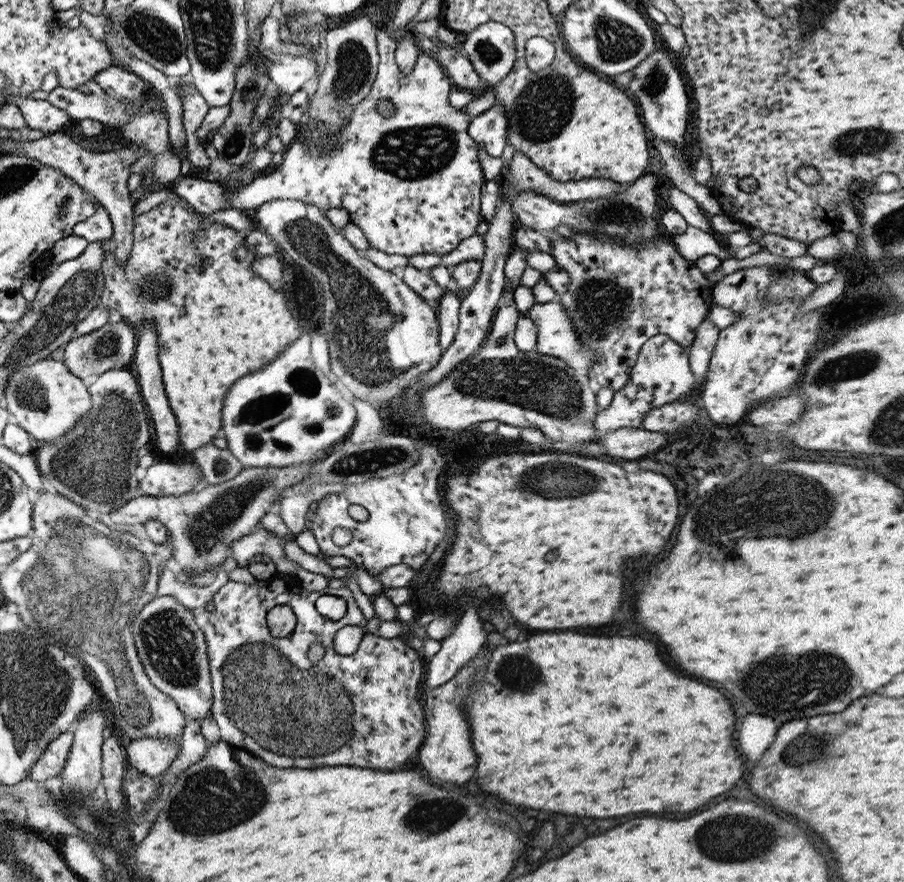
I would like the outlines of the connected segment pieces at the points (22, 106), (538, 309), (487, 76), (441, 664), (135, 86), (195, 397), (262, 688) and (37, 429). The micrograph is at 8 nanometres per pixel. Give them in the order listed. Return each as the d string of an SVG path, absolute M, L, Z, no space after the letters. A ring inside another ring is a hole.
M15 98L21 117L28 129L42 130L47 134L56 133L69 120L64 111L48 104L45 100Z
M557 299L545 303L533 303L533 306L527 311L527 316L535 324L534 352L565 361L579 373L587 372L587 369L595 363L594 358L596 358L597 353L593 353L588 348L581 346L579 336L572 328L571 318L565 314L565 310L561 308L561 304L558 303Z
M493 21L479 24L468 32L458 50L469 60L473 71L487 88L494 88L511 71L515 61L511 30Z
M468 604L466 609L453 632L440 640L439 650L429 659L425 678L427 688L436 688L447 682L486 642L487 633L476 607Z
M113 64L105 71L98 73L94 77L94 81L110 98L124 101L129 107L137 105L139 98L150 87L140 77L117 64Z
M168 199L161 202L158 206L151 208L149 212L135 216L132 223L132 242L131 250L129 250L129 258L125 260L125 266L117 264L113 260L113 249L115 244L111 239L103 239L101 243L101 249L103 249L103 259L101 260L101 276L102 289L100 292L100 304L109 307L113 311L117 312L125 322L131 324L135 330L143 327L145 323L153 323L155 327L155 335L157 335L157 359L160 366L160 372L162 376L162 383L164 386L165 396L171 408L178 428L179 444L183 446L186 451L194 451L203 444L209 444L212 442L215 436L220 435L221 428L221 408L223 404L223 398L225 398L225 392L229 390L231 384L235 380L239 380L241 376L247 376L251 372L257 372L259 368L267 366L269 362L277 359L279 353L283 352L284 348L287 348L291 342L295 342L300 332L297 332L297 324L295 320L291 318L289 310L285 308L285 300L283 296L279 294L279 291L273 290L263 278L259 278L253 270L251 270L251 262L255 259L255 254L245 246L245 237L247 237L248 231L239 230L236 231L229 226L221 225L218 223L203 224L203 219L189 214L181 206L176 204L176 200Z
M275 572L267 580L256 580L254 586L248 586L241 582L228 581L224 586L221 586L217 593L209 602L209 618L205 622L203 630L204 640L206 644L206 654L208 658L208 669L210 676L210 686L212 689L212 703L209 710L211 718L215 720L217 728L219 729L219 738L227 744L241 748L257 758L261 758L265 764L271 764L275 768L321 768L321 766L359 766L359 768L377 768L377 770L391 770L397 772L401 770L401 766L407 762L407 758L411 758L416 754L418 748L421 746L425 736L424 728L424 710L421 710L421 704L417 700L417 687L419 686L419 678L421 678L421 664L419 663L420 655L419 649L413 645L407 646L399 637L384 638L381 636L374 636L371 633L365 633L361 637L361 641L357 645L355 652L350 655L341 655L335 653L333 649L333 636L341 628L347 626L355 626L366 628L368 621L362 616L359 607L353 600L348 589L337 588L337 590L329 590L327 587L318 592L305 591L298 582L295 576L289 576L286 573ZM331 593L332 596L337 596L345 601L345 614L339 620L328 622L324 617L320 617L315 611L314 602L318 596ZM277 605L289 605L292 614L296 618L296 624L293 631L283 638L272 638L269 635L268 627L266 626L265 616L267 612ZM319 642L323 647L324 653L320 660L312 664L307 658L307 650L309 644Z
M46 357L9 374L3 388L2 405L14 416L16 424L31 436L35 446L39 446L71 430L91 408L91 398L80 378L73 376L61 362Z

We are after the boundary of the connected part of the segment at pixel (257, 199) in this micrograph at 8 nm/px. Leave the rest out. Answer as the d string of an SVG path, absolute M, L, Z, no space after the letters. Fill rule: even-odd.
M383 28L375 33L375 47L378 63L370 92L355 104L345 128L331 138L336 144L331 151L318 149L311 153L297 141L284 150L278 168L257 176L247 185L224 186L188 175L179 177L170 190L195 211L205 215L226 209L253 210L269 200L301 200L323 212L343 208L350 224L361 230L369 247L375 250L409 258L415 254L442 255L451 252L461 240L475 234L475 227L481 220L480 188L485 180L477 159L478 145L467 133L472 119L462 108L449 106L449 92L456 87L443 75L439 64L429 54L419 54L411 73L403 76L394 60L396 42ZM381 99L389 99L395 107L389 118L382 118L375 111L375 103Z

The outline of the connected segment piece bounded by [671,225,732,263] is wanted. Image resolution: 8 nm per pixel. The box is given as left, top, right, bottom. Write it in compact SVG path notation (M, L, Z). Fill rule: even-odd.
M689 225L683 233L671 237L671 244L683 256L683 260L687 258L692 263L704 255L714 255L719 260L732 255L730 250L724 250L718 245L712 233Z

